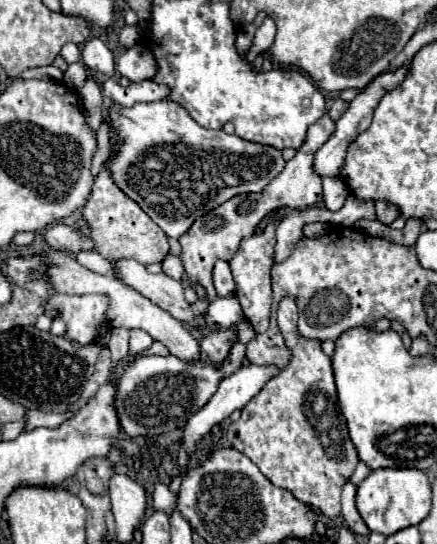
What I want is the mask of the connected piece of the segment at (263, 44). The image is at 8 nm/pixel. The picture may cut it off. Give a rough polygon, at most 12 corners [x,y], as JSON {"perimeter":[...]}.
{"perimeter":[[270,18],[254,36],[247,60],[253,62],[262,50],[272,46],[276,26]]}

